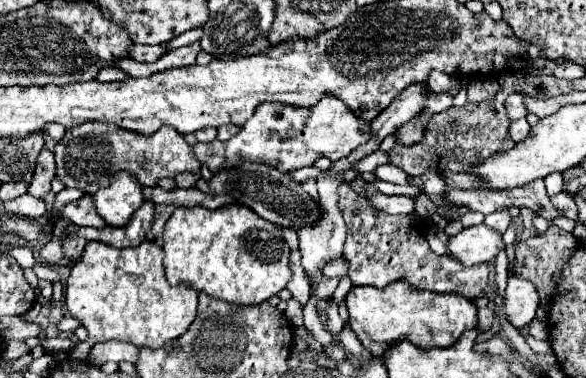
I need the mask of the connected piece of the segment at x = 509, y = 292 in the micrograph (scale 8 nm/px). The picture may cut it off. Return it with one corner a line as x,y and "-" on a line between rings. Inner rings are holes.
511,277
507,281
503,313
513,327
517,329
525,327
535,317
537,305
539,305
537,289
533,289
529,281
521,281
519,277

